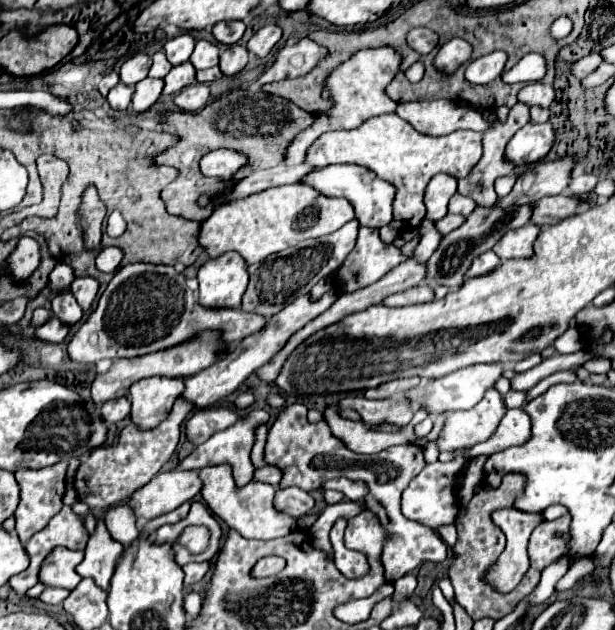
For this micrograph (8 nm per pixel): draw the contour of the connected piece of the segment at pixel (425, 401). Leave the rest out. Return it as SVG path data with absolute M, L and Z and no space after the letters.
M497 363L495 365L471 365L455 373L449 373L445 377L433 379L423 387L409 389L405 393L405 399L411 403L413 411L425 409L429 415L441 415L447 411L465 411L465 409L475 407L483 399L483 393L489 387L493 387L493 383L501 377L501 371L503 371L503 365L497 365Z

